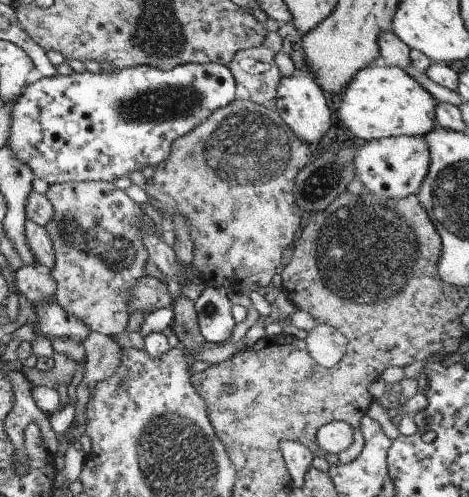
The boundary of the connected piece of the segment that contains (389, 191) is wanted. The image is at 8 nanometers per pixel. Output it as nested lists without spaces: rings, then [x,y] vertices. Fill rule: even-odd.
[[[403,135],[357,142],[357,156],[353,158],[357,179],[365,186],[366,193],[399,200],[417,195],[427,172],[429,172],[429,144],[424,136]]]

